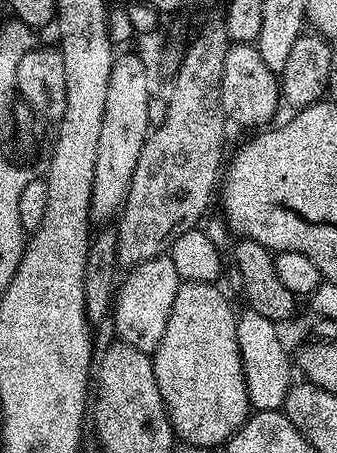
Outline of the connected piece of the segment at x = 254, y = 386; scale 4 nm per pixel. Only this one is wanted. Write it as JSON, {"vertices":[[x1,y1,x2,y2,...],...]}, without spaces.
{"vertices":[[245,307,237,315,236,333,239,352,242,354,243,373,246,375,247,398,249,405,259,412,279,411,285,402,294,377,290,354,288,356,278,334,277,323,265,318,258,311]]}

